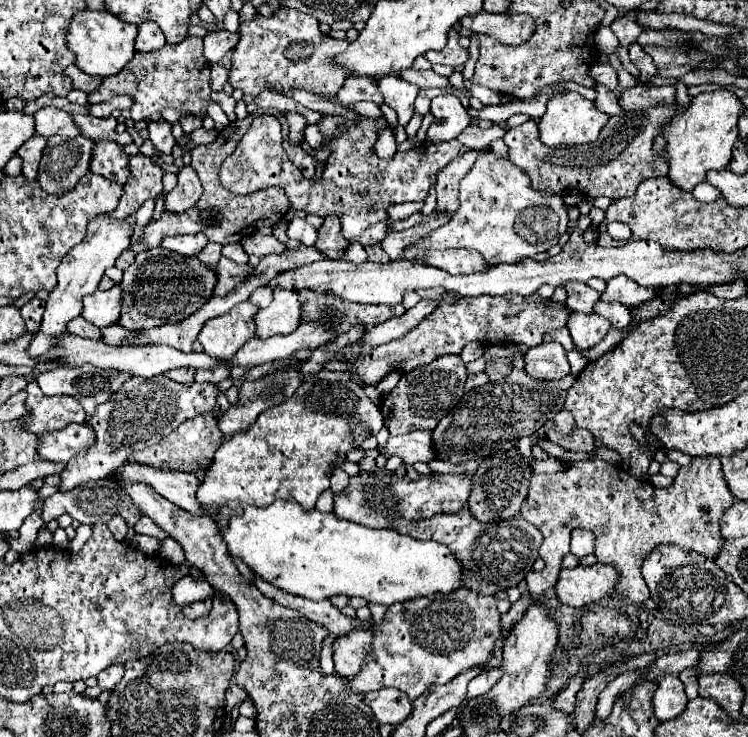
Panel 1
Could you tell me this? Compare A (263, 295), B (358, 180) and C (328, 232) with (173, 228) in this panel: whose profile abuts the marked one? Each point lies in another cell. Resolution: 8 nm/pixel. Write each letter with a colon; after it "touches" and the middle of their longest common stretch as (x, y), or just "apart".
A: apart
B: touches (228, 156)
C: apart

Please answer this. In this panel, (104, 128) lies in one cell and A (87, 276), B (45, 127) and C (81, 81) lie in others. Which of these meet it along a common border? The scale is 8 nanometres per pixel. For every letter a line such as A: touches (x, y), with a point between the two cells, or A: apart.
A: apart
B: touches (77, 125)
C: apart

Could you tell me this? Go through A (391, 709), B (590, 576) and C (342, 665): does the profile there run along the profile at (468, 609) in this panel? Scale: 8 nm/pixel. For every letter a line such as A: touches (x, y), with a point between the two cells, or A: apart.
A: touches (391, 687)
B: apart
C: touches (365, 655)

